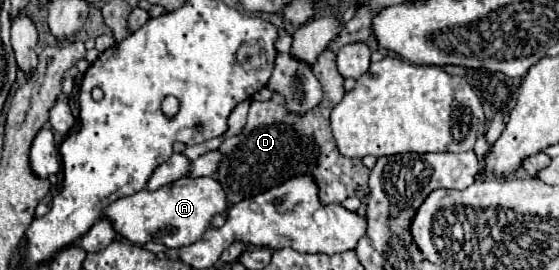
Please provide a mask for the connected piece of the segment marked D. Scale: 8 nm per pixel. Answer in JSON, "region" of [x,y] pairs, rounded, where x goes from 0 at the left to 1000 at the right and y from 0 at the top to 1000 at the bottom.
{"region":[[[596,189],[571,196],[567,226],[560,233],[560,270],[567,278],[581,337],[578,374],[560,411],[553,411],[542,433],[513,419],[506,359],[499,344],[488,344],[485,374],[474,374],[474,381],[453,374],[445,396],[445,433],[435,493],[403,515],[399,537],[392,544],[392,559],[399,567],[399,589],[385,656],[399,685],[410,752],[428,752],[435,737],[456,730],[467,707],[478,707],[506,678],[510,663],[542,648],[542,641],[553,641],[564,656],[571,685],[571,737],[578,759],[614,752],[621,730],[653,737],[660,722],[657,663],[664,633],[649,611],[646,589],[614,581],[603,559],[592,463],[589,463],[592,404],[617,352],[617,322],[614,322],[617,293],[603,263],[599,196]]]}

